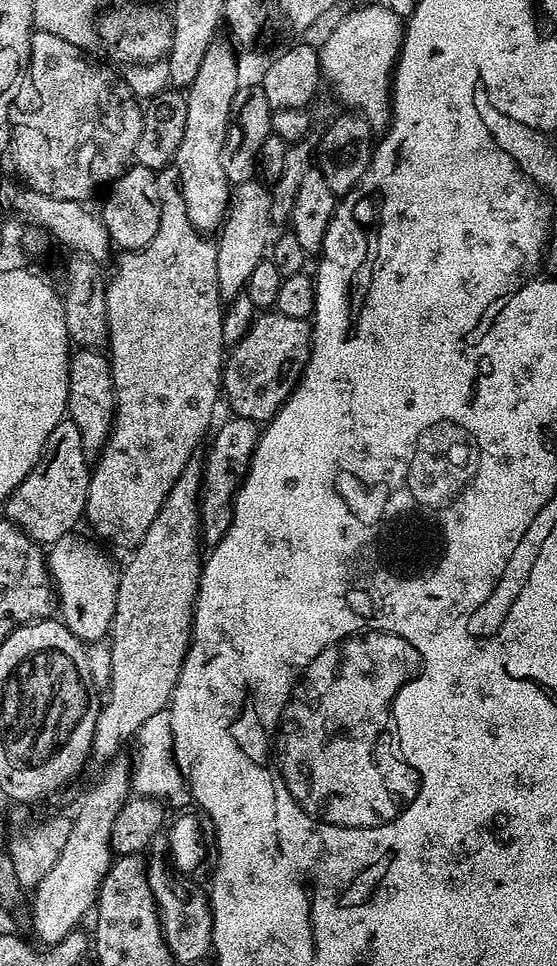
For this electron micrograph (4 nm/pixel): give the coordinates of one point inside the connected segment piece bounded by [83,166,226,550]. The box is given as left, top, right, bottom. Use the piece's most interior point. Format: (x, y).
(165, 317)

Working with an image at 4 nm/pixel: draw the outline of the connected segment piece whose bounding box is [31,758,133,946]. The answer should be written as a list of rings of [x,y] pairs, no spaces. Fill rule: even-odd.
[[[116,758],[103,769],[96,785],[80,800],[80,809],[71,817],[70,834],[66,846],[50,866],[46,876],[36,884],[32,896],[32,928],[41,940],[41,945],[51,946],[62,942],[66,934],[81,927],[84,915],[93,911],[100,883],[112,866],[114,853],[110,842],[110,830],[118,810],[130,799],[132,771],[129,761]]]

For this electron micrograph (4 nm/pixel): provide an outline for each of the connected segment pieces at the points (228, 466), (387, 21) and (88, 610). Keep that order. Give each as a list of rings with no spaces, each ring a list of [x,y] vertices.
[[[231,418],[220,429],[215,429],[211,437],[212,449],[208,452],[208,460],[203,461],[204,481],[200,484],[200,538],[205,545],[214,546],[222,542],[226,530],[230,530],[232,521],[231,503],[236,495],[240,481],[248,475],[248,464],[252,460],[252,452],[258,439],[258,424],[254,420]]]
[[[372,4],[369,8],[356,8],[349,16],[344,16],[336,25],[332,28],[332,33],[324,40],[324,45],[319,45],[319,60],[320,60],[320,75],[328,84],[332,87],[332,92],[345,104],[345,109],[351,110],[353,113],[359,114],[364,117],[369,129],[379,130],[387,129],[389,120],[392,119],[392,90],[394,87],[394,69],[396,66],[396,60],[400,57],[400,43],[404,40],[405,25],[402,20],[399,20],[394,13],[388,8],[379,8],[378,5]]]
[[[71,532],[52,544],[46,554],[48,571],[57,592],[61,621],[80,640],[91,644],[110,631],[117,605],[121,569],[92,541]]]

